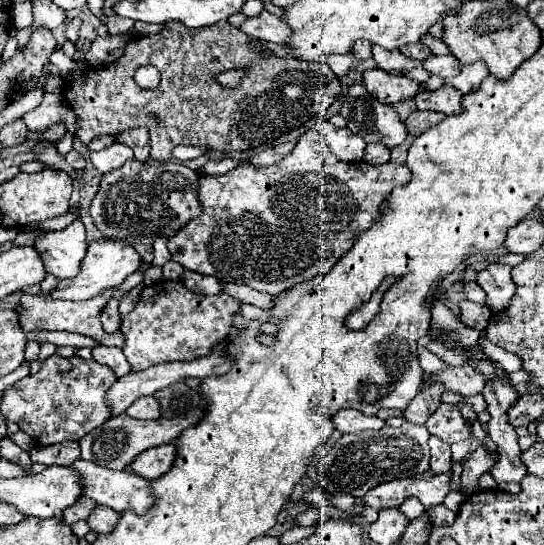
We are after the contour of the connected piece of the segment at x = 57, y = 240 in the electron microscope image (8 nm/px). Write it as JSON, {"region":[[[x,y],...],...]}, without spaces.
{"region":[[[75,219],[71,225],[59,231],[43,231],[33,227],[23,231],[35,235],[33,247],[39,251],[47,273],[59,279],[77,275],[79,261],[87,251],[87,233],[81,219]]]}

